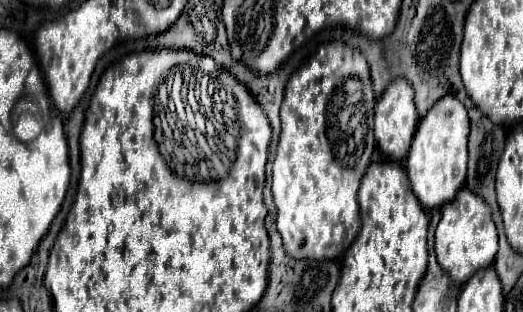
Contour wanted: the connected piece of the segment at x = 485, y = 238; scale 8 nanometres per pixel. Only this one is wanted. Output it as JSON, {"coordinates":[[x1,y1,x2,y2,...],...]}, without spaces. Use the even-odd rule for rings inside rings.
{"coordinates":[[463,187,453,201,441,207,441,221,435,229,435,253,443,271,447,271,457,285,463,285,473,271,493,265,497,253,497,227,491,217,491,207,481,195]]}

